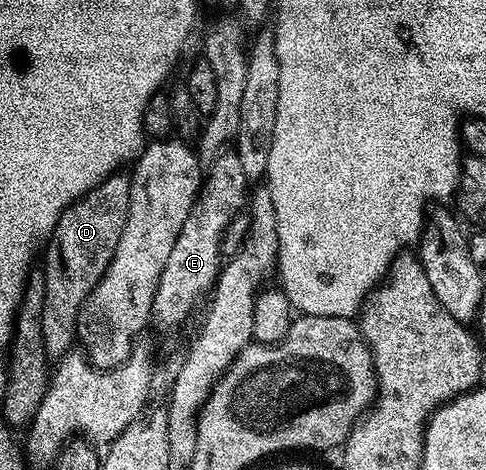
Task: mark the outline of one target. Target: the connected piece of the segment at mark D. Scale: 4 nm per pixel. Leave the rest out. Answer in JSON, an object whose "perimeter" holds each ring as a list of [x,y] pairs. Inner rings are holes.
{"perimeter":[[[116,171],[111,174],[111,176],[106,177],[100,185],[93,187],[84,197],[78,197],[69,206],[66,211],[61,214],[57,219],[55,224],[55,230],[51,232],[50,237],[47,238],[45,242],[45,252],[42,254],[43,257],[43,274],[41,274],[41,280],[43,282],[43,302],[41,303],[41,339],[43,340],[43,346],[47,352],[48,358],[51,359],[62,359],[67,356],[68,353],[72,352],[73,345],[71,345],[71,340],[74,342],[77,337],[77,322],[79,320],[79,311],[83,307],[83,302],[87,300],[87,296],[94,291],[97,287],[97,283],[102,277],[107,274],[107,268],[109,263],[113,259],[113,251],[117,251],[117,243],[121,239],[121,231],[125,227],[125,219],[127,218],[127,211],[129,205],[129,191],[131,190],[131,178],[123,171]]]}

